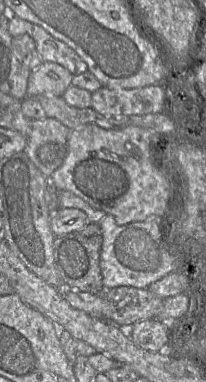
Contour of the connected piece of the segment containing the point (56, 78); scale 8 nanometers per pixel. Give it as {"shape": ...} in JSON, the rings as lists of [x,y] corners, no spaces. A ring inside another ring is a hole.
{"shape":[[[43,62],[31,70],[27,82],[27,96],[54,95],[61,97],[71,85],[73,75],[58,63]]]}

